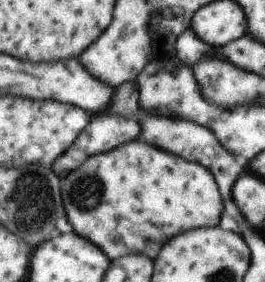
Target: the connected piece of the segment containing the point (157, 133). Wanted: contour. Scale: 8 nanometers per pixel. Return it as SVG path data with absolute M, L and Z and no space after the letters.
M141 109L139 110L139 115L137 115L137 123L141 125L139 141L145 141L145 143L149 143L149 145L155 145L155 147L159 147L159 149L163 149L163 151L167 151L167 153L177 155L177 157L183 157L185 161L197 161L199 165L207 167L207 169L213 173L213 177L215 177L215 181L217 181L217 185L219 185L219 191L221 191L221 195L223 199L225 199L225 209L227 209L227 213L229 213L239 225L245 227L246 219L241 217L241 213L239 213L237 207L233 205L231 192L235 180L245 171L246 163L235 159L233 155L229 155L229 153L219 145L219 141L213 137L213 133L209 133L209 129L199 127L199 125L195 125L195 123L187 123L187 121L171 119L171 117L145 115Z

